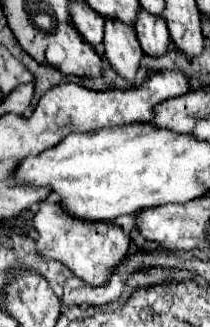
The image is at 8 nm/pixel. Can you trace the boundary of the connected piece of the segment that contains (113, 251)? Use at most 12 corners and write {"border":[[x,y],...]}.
{"border":[[42,202],[36,250],[92,286],[108,284],[130,238]]}

